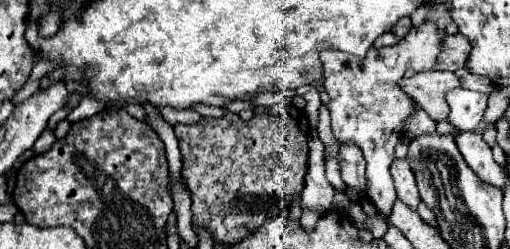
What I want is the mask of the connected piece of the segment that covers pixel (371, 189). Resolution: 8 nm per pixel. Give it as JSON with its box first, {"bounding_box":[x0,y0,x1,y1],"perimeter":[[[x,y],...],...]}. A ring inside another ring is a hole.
{"bounding_box":[320,22,442,220],"perimeter":[[[424,22],[412,28],[398,46],[370,48],[362,60],[338,50],[324,50],[320,54],[324,68],[324,90],[330,96],[332,134],[338,142],[354,142],[366,160],[366,198],[374,204],[376,212],[386,220],[392,214],[396,192],[390,176],[390,164],[394,160],[394,146],[402,136],[402,122],[412,114],[410,98],[398,88],[398,80],[406,68],[416,72],[434,70],[436,56],[440,52],[442,34],[432,22]]]}

